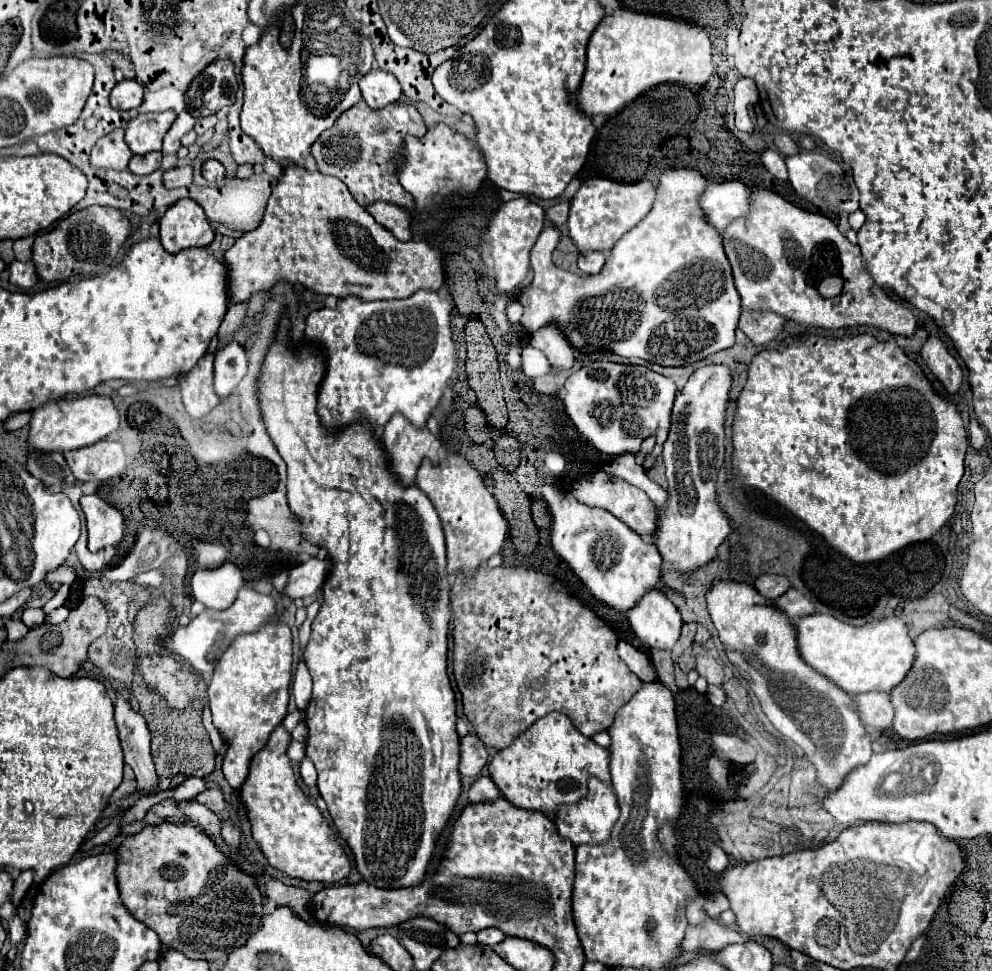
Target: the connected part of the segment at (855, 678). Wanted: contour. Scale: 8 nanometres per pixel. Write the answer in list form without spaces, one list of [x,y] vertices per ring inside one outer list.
[[[812,613],[800,617],[794,627],[800,657],[812,669],[818,669],[818,673],[834,681],[834,685],[840,685],[840,689],[848,695],[866,691],[890,691],[904,679],[916,653],[908,635],[908,627],[898,617],[878,619],[866,623],[864,627],[852,627],[832,615]]]

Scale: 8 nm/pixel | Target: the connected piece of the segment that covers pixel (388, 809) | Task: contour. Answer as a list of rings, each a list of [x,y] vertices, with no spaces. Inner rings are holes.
[[[284,317],[282,327],[278,331],[278,341],[268,349],[268,355],[264,359],[262,377],[260,377],[260,409],[262,409],[268,435],[288,465],[288,505],[294,515],[302,517],[302,523],[304,523],[302,535],[314,545],[326,547],[332,559],[330,577],[326,579],[322,587],[324,603],[312,623],[312,637],[304,651],[304,659],[314,681],[312,697],[306,707],[306,719],[304,719],[308,727],[306,755],[316,765],[318,791],[328,805],[330,817],[340,837],[346,839],[348,847],[352,849],[354,859],[356,859],[356,869],[362,875],[362,879],[382,889],[414,887],[418,885],[418,881],[426,877],[426,869],[432,861],[436,841],[440,833],[444,831],[446,823],[450,821],[454,807],[458,803],[458,797],[462,793],[462,775],[458,773],[460,737],[456,733],[456,719],[458,719],[456,695],[452,691],[448,671],[446,671],[448,669],[448,625],[450,625],[452,611],[450,611],[450,597],[448,597],[450,583],[448,583],[448,573],[446,573],[444,533],[442,533],[440,517],[436,515],[436,509],[430,505],[430,499],[416,485],[410,485],[410,487],[398,485],[396,477],[388,471],[388,461],[384,457],[384,451],[380,449],[380,441],[372,435],[368,425],[356,423],[356,425],[350,425],[350,429],[348,427],[342,429],[338,435],[330,435],[328,429],[320,423],[316,415],[316,395],[318,395],[318,385],[324,377],[322,353],[310,345],[300,347],[298,353],[290,351],[286,347],[286,339],[288,339],[286,329],[288,329],[288,319]]]

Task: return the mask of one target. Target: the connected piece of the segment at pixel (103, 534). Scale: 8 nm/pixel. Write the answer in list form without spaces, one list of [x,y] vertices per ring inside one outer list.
[[[84,495],[80,507],[88,525],[88,549],[100,551],[108,545],[116,545],[124,535],[124,517],[118,509],[108,505],[98,495]]]

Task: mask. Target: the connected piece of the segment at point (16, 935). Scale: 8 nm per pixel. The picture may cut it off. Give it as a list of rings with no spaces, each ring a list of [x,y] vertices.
[[[14,917],[14,919],[8,923],[8,927],[10,927],[10,939],[12,939],[12,943],[18,943],[18,941],[24,939],[24,935],[26,935],[26,925],[24,925],[22,919]]]

